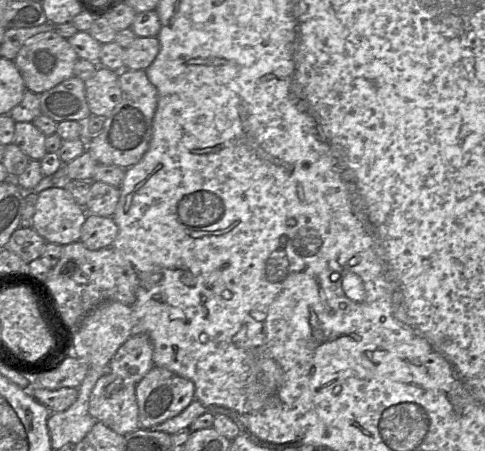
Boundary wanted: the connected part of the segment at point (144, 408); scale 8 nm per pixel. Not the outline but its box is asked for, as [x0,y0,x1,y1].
[136,366,195,429]

